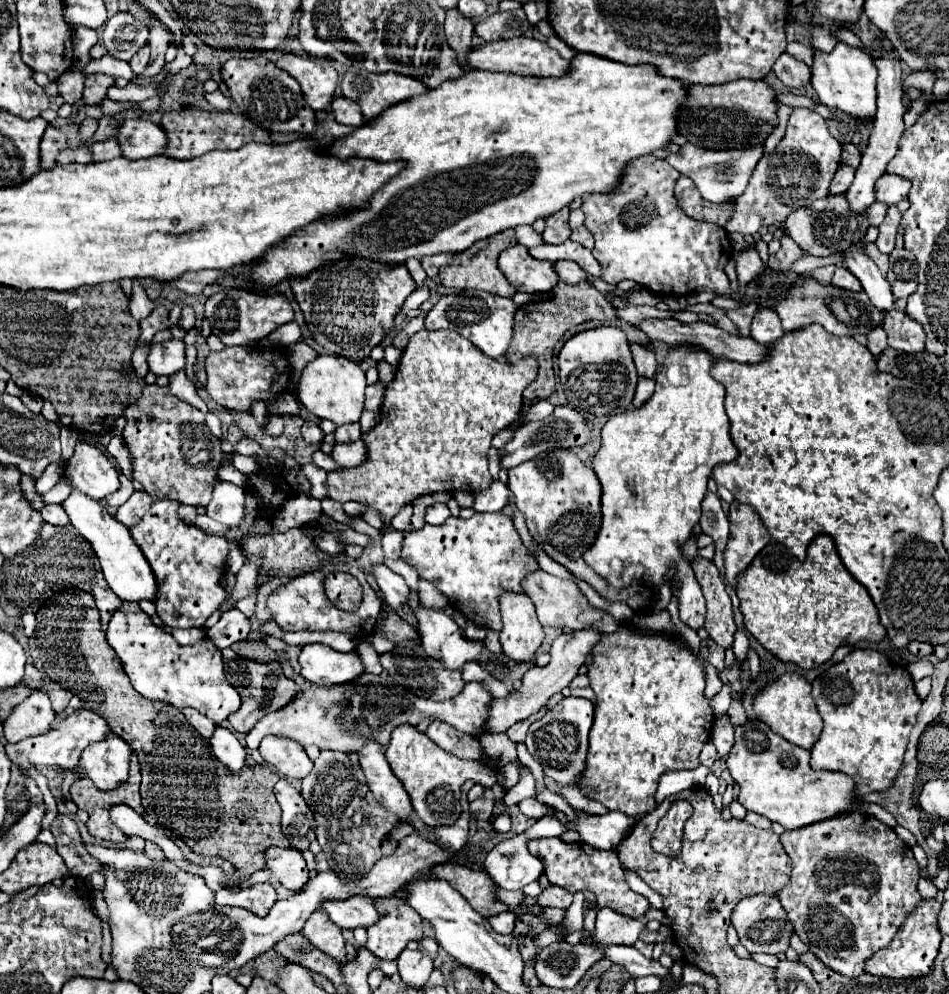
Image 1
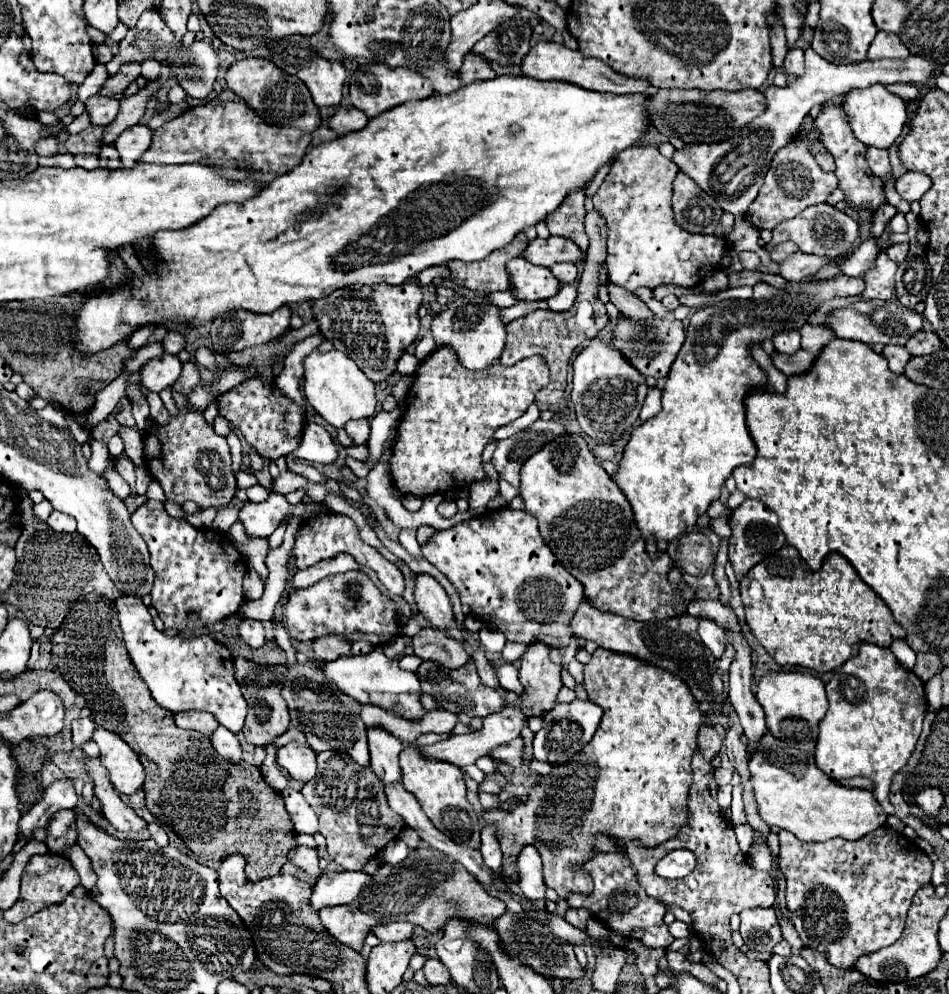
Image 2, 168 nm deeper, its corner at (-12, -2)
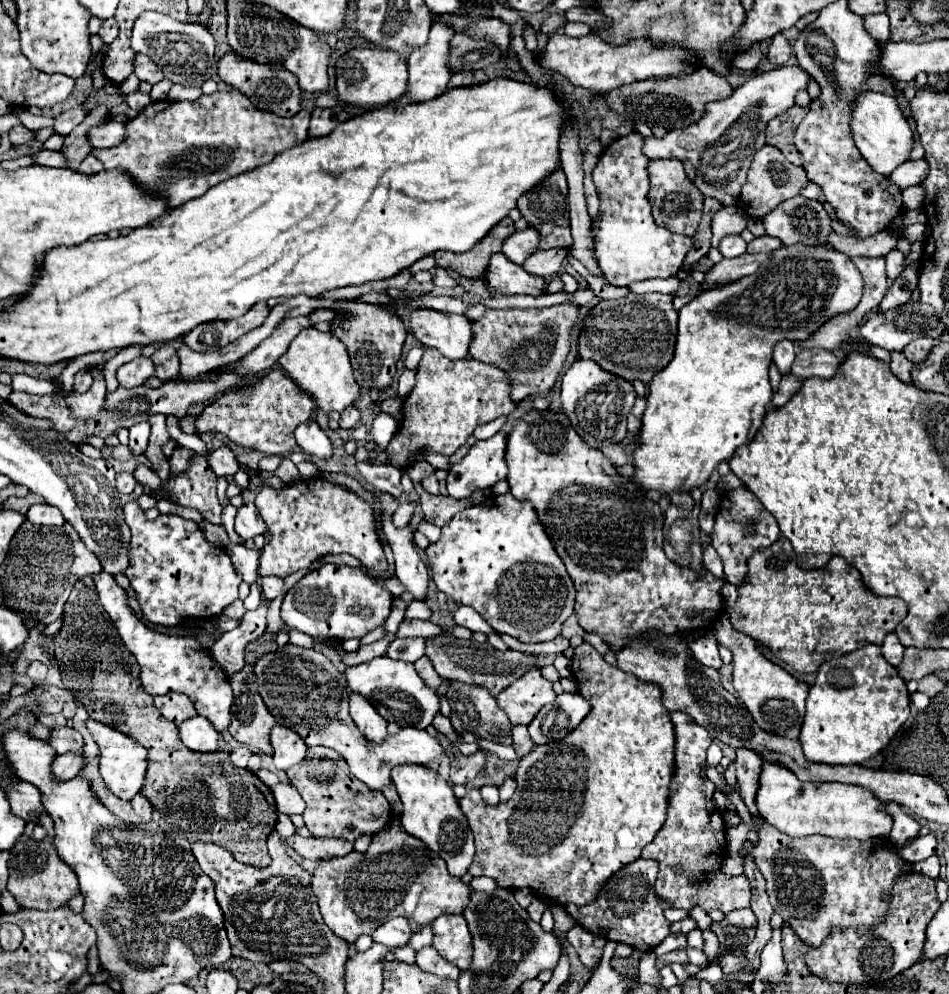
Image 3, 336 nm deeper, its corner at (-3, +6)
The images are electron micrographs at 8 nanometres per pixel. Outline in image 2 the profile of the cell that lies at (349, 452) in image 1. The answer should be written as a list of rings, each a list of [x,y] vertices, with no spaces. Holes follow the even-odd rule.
[[[399,408],[393,412],[379,412],[373,420],[371,420],[371,436],[369,436],[369,466],[377,464],[381,454],[383,454],[383,444],[391,432],[391,428],[397,424],[399,420]]]

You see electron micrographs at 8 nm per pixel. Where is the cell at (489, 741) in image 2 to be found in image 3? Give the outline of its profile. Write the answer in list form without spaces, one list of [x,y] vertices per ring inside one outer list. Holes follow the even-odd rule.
[[[286,644],[276,652],[264,654],[254,664],[254,674],[258,692],[278,724],[298,732],[308,746],[334,748],[348,762],[350,772],[372,790],[382,790],[384,786],[392,784],[390,774],[396,765],[404,762],[428,764],[440,756],[446,756],[440,740],[418,728],[400,728],[400,732],[388,736],[384,744],[370,744],[348,714],[350,690],[346,688],[346,678],[318,650]]]

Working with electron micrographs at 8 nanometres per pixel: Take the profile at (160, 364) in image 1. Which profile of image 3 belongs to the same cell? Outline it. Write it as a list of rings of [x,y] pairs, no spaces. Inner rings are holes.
[[[138,356],[128,364],[122,364],[118,368],[118,382],[124,388],[134,388],[134,386],[142,386],[148,378],[152,378],[156,372],[154,362],[146,356]]]

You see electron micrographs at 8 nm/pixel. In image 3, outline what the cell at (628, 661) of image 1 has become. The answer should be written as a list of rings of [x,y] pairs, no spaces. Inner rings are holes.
[[[582,642],[574,650],[570,668],[578,682],[578,692],[592,706],[590,714],[564,740],[536,746],[520,760],[518,788],[508,802],[488,806],[482,802],[478,790],[470,790],[460,798],[460,808],[476,838],[476,856],[468,870],[472,876],[490,876],[508,890],[528,886],[558,904],[588,904],[616,870],[640,858],[642,848],[662,828],[668,812],[668,786],[676,770],[676,740],[674,724],[662,704],[662,688],[658,684],[644,684],[634,674],[622,672],[618,666],[606,662],[588,642]]]

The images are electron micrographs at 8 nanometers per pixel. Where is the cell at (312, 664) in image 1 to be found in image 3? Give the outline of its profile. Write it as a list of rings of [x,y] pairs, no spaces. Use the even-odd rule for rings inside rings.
[[[378,656],[370,662],[348,666],[344,670],[344,678],[346,678],[350,692],[356,692],[364,696],[366,700],[370,700],[384,720],[396,722],[402,728],[412,726],[412,728],[424,730],[428,724],[432,724],[434,714],[440,710],[438,694],[420,680],[420,676],[414,670],[414,664],[410,662],[392,660],[388,656]]]

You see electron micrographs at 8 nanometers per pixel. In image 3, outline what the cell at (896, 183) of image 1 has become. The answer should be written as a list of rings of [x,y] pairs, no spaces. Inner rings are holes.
[[[924,158],[920,160],[906,160],[906,164],[900,164],[892,174],[890,180],[900,190],[906,190],[908,186],[918,186],[928,176],[928,164]]]

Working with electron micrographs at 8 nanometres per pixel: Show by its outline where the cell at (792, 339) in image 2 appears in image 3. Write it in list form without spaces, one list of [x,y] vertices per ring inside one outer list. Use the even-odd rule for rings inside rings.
[[[780,340],[774,346],[774,362],[780,370],[780,374],[788,374],[790,372],[790,364],[794,362],[794,342],[792,340]]]

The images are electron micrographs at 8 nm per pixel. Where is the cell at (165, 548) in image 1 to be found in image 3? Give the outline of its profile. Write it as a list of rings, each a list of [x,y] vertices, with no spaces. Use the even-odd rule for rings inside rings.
[[[136,500],[124,506],[126,524],[132,530],[132,548],[130,548],[130,568],[124,572],[138,594],[138,602],[146,620],[160,626],[176,626],[186,618],[216,618],[226,606],[238,600],[238,586],[242,576],[234,570],[230,556],[224,548],[206,540],[204,532],[194,520],[186,520],[176,514],[162,514],[158,520],[146,520],[140,504]]]

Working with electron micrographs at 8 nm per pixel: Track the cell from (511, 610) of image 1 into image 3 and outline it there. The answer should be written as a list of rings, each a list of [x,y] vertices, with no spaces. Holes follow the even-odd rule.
[[[532,666],[524,676],[504,688],[496,700],[512,724],[530,724],[544,704],[556,700],[556,692],[552,682],[542,676],[540,666]]]

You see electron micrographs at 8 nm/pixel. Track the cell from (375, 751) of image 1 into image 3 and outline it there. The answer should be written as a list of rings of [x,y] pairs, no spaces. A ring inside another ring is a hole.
[[[350,694],[350,716],[358,730],[372,744],[382,744],[384,738],[388,736],[388,722],[382,716],[378,716],[378,712],[366,698],[358,694]]]

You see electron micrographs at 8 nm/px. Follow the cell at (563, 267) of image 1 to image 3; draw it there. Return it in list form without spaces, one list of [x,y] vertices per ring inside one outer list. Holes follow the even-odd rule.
[[[564,248],[538,250],[522,266],[530,274],[536,274],[536,276],[542,276],[542,278],[552,278],[564,268],[566,254],[568,254],[568,250],[564,250]]]

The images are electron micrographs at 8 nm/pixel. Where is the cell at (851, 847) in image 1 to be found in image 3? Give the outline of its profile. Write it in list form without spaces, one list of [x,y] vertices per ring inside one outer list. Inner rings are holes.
[[[762,824],[758,836],[760,840],[754,848],[754,860],[766,878],[770,904],[786,922],[790,922],[796,936],[800,936],[808,946],[814,948],[820,948],[834,928],[858,930],[878,926],[890,910],[894,882],[898,880],[898,876],[910,872],[914,866],[912,862],[896,854],[896,848],[894,844],[888,842],[888,838],[870,838],[862,842],[862,840],[834,840],[826,836],[806,836],[790,840],[790,836],[778,832],[770,824]]]

